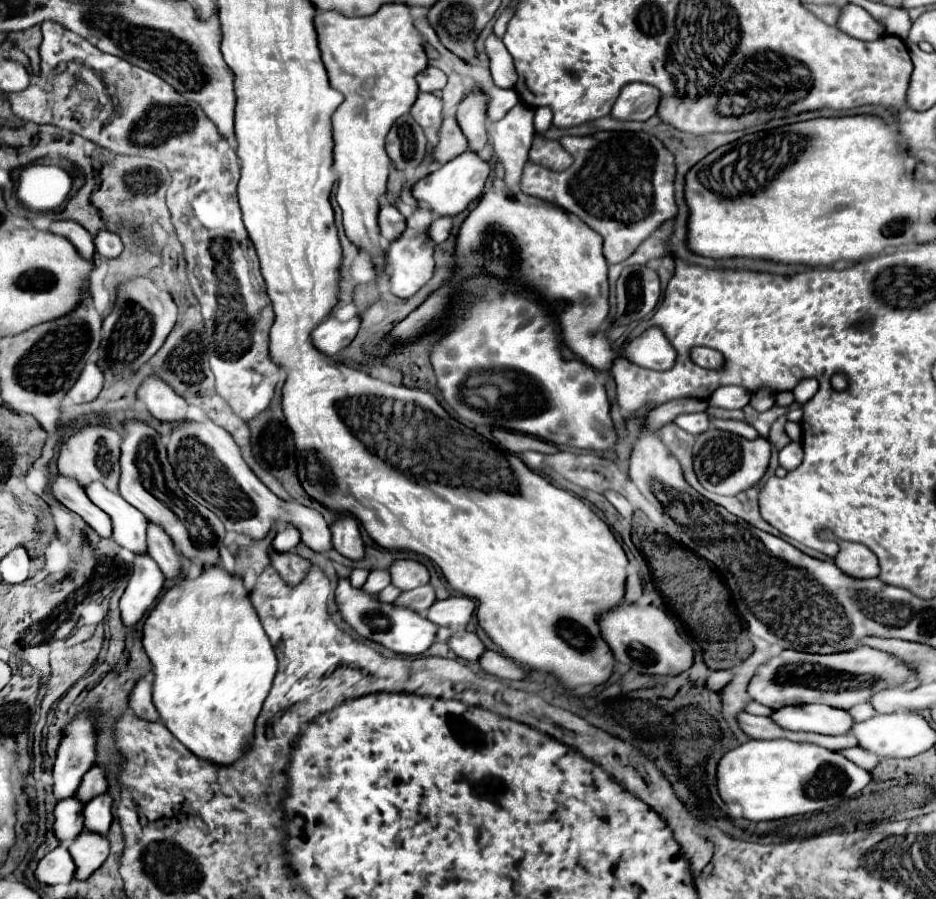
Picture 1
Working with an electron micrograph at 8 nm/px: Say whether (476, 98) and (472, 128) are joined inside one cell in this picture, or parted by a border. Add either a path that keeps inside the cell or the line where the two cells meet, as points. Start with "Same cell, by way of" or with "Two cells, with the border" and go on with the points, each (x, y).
Same cell, by way of (472, 113)

